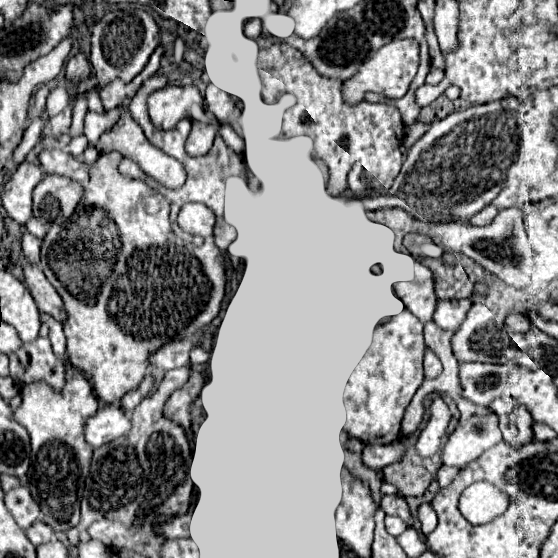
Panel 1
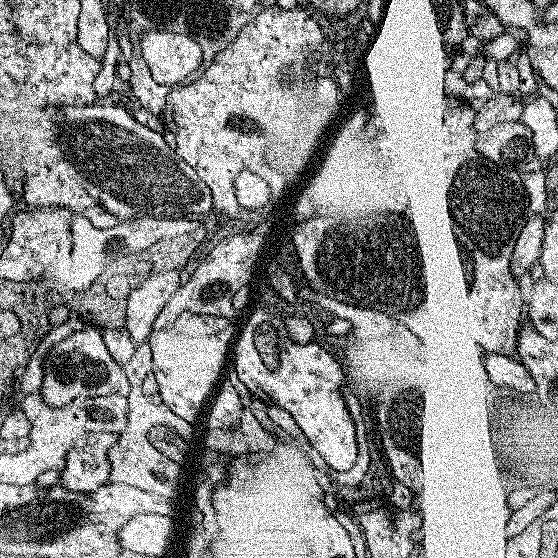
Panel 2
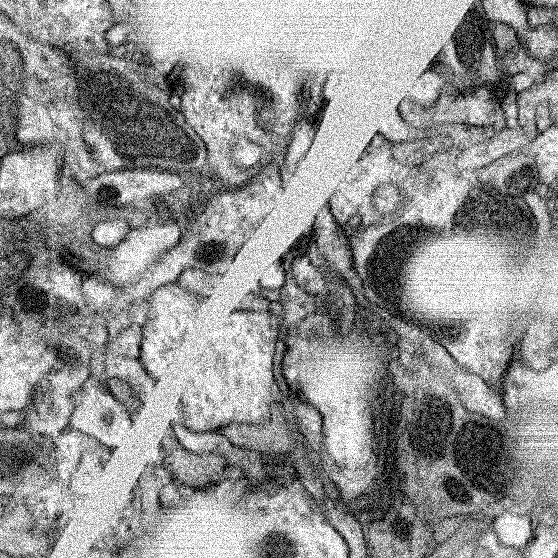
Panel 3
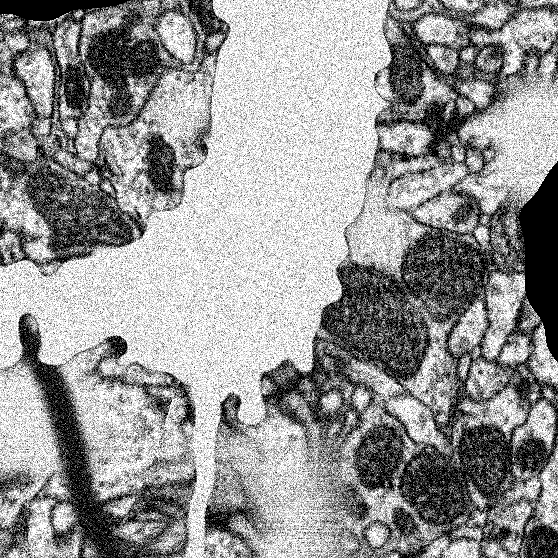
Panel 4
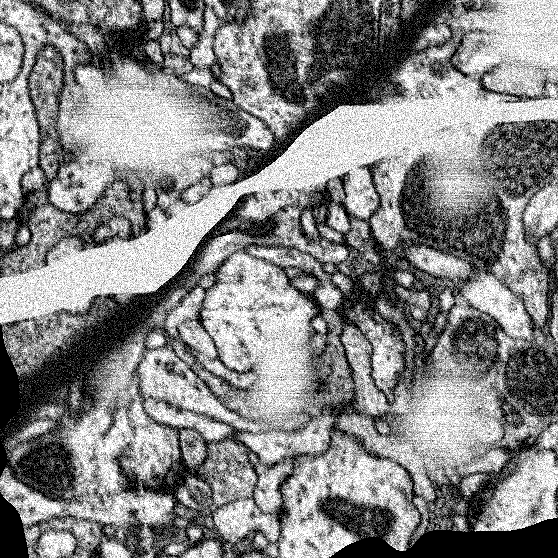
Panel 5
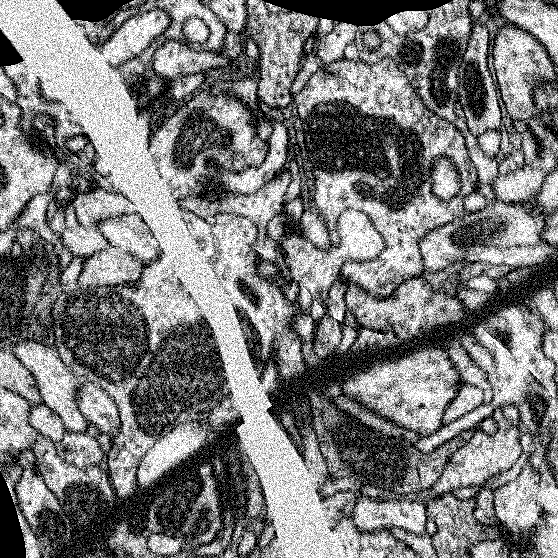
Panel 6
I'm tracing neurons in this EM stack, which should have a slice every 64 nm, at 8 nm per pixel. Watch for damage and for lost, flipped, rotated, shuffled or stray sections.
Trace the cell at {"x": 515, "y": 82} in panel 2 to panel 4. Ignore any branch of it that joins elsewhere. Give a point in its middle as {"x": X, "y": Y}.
{"x": 475, "y": 159}

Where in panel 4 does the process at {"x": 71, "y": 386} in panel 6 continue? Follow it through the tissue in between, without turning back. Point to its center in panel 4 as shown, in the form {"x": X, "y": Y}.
{"x": 504, "y": 294}

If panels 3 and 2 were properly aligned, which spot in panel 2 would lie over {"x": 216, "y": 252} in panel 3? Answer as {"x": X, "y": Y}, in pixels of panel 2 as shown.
{"x": 212, "y": 291}

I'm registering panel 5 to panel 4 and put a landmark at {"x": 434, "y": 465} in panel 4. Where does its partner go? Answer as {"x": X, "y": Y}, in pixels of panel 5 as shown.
{"x": 537, "y": 363}

